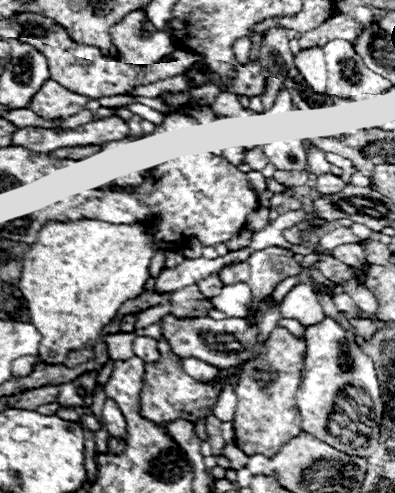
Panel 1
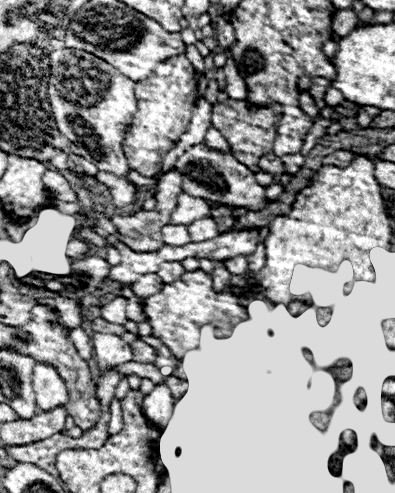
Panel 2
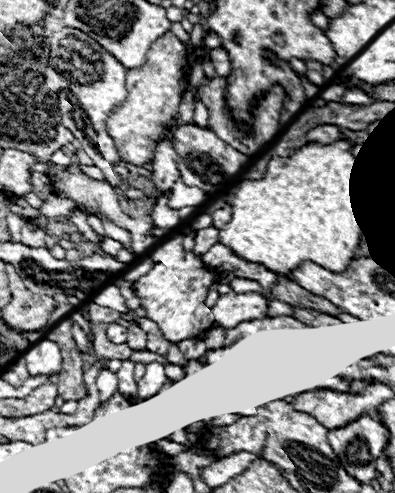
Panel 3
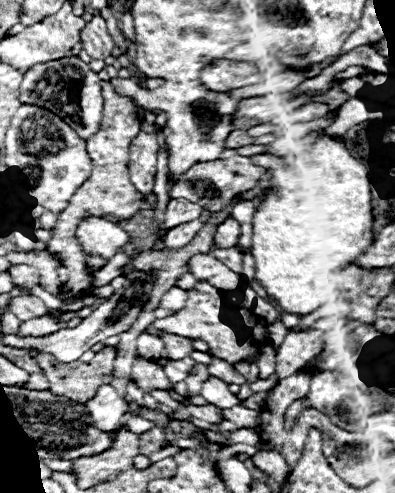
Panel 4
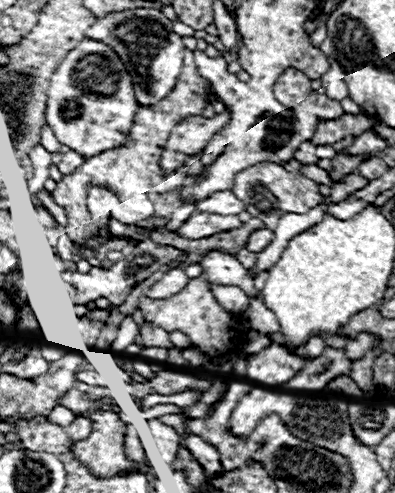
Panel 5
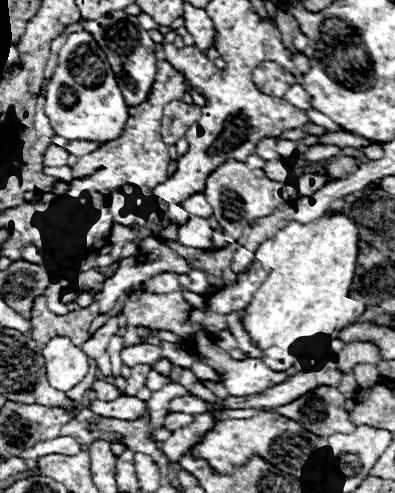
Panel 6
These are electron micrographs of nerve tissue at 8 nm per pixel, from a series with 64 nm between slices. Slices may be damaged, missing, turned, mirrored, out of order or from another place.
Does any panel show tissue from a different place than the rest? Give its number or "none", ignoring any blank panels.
none

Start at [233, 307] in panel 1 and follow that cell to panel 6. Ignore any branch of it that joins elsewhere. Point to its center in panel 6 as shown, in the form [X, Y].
[199, 205]

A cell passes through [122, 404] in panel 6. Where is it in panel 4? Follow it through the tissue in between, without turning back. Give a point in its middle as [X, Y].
[138, 425]

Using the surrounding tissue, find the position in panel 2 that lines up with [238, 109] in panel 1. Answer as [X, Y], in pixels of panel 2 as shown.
[153, 372]

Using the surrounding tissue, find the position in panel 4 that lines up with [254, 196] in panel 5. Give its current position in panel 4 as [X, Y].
[205, 195]

